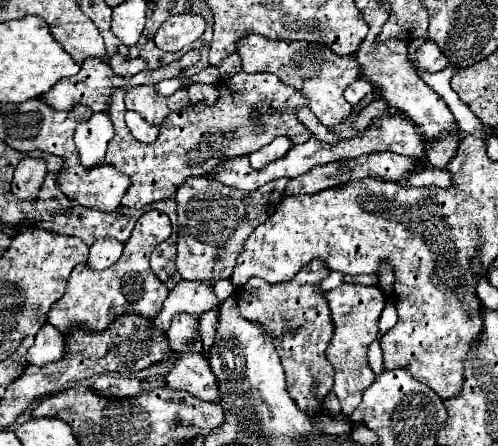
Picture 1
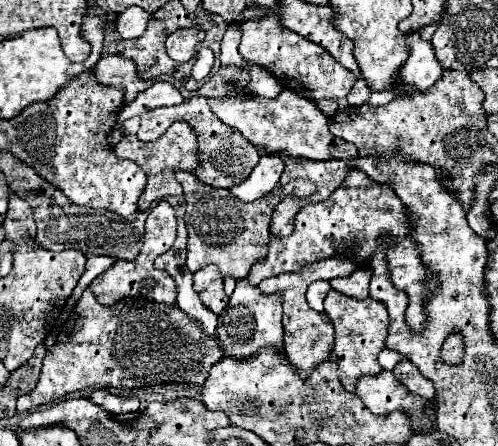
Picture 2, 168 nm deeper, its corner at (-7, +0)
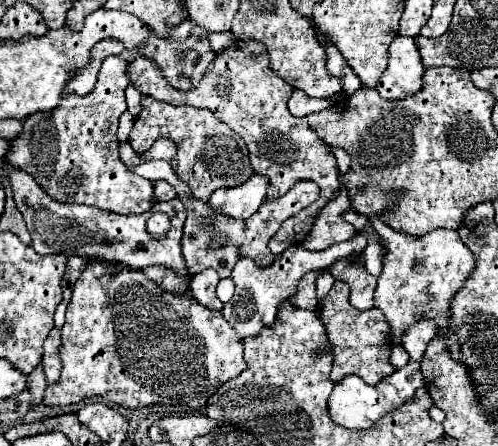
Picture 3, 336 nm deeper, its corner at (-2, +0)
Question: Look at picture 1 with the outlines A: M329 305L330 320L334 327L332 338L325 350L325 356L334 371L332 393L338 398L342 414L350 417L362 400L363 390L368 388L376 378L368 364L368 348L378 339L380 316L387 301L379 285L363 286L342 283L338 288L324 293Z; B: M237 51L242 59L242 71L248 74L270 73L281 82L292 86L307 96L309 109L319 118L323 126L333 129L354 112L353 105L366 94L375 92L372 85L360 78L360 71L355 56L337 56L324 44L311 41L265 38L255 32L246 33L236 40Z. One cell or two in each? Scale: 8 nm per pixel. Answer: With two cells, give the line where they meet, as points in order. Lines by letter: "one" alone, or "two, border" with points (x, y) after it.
A: one
B: two, border (359, 78), (357, 77), (342, 93), (352, 105)

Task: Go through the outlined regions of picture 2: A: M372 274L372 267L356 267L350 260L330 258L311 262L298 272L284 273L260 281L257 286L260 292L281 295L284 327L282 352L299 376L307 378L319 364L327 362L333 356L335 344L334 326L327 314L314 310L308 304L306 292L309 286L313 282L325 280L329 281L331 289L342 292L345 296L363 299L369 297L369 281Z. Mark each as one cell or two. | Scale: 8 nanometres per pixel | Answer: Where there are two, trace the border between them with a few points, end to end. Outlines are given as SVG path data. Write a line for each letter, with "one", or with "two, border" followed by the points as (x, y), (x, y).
A: two, border (357, 267), (348, 275), (328, 280)

